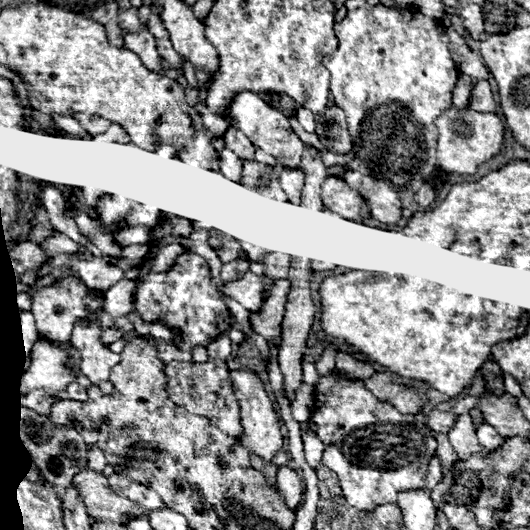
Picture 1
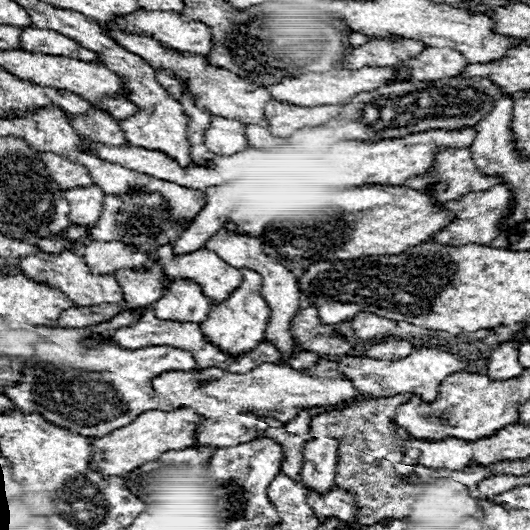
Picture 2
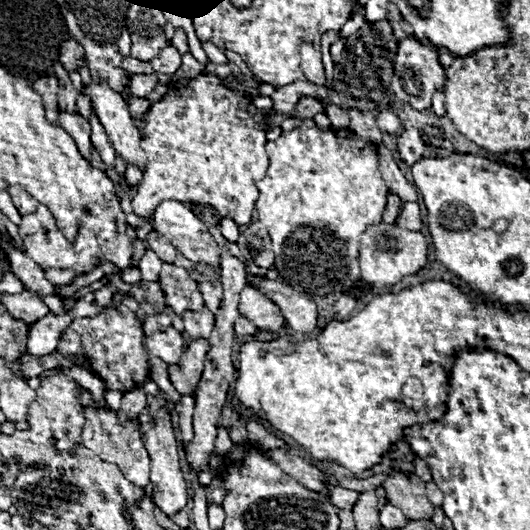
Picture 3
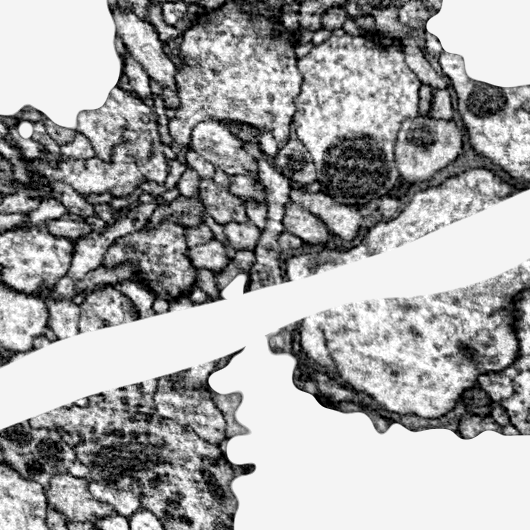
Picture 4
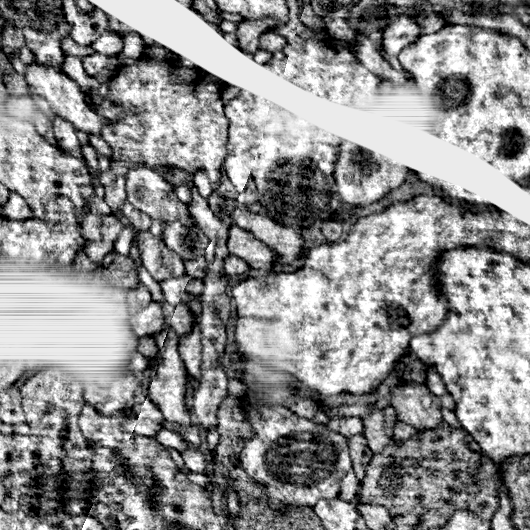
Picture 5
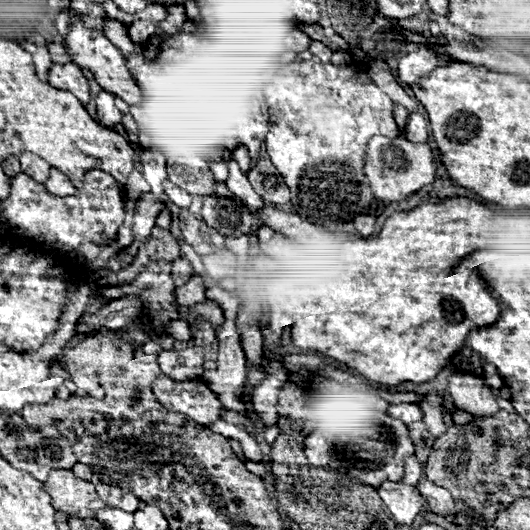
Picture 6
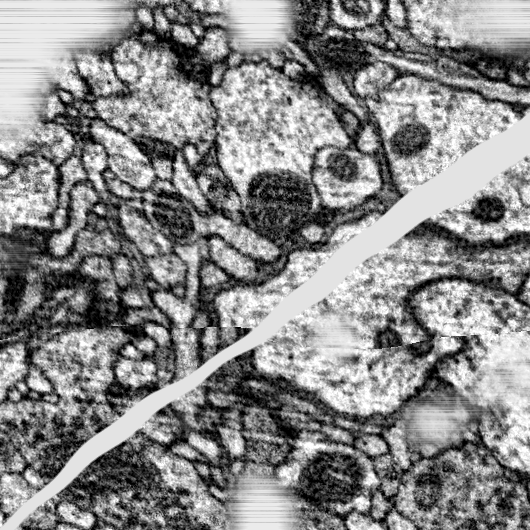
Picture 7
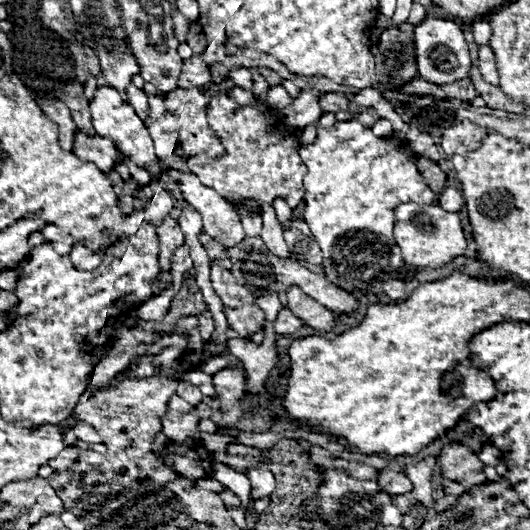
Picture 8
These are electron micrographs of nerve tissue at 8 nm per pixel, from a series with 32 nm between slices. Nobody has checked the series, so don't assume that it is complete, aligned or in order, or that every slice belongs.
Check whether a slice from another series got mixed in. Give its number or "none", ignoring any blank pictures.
2

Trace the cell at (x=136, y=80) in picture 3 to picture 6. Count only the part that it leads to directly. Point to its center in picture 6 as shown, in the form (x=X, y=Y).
(x=141, y=32)

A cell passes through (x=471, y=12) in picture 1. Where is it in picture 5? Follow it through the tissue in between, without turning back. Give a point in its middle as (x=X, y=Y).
(x=401, y=34)

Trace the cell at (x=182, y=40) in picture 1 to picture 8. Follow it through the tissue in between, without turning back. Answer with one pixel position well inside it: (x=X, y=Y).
(x=112, y=118)

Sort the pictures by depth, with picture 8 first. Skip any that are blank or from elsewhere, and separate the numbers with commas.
8, 7, 6, 5, 4, 3, 1

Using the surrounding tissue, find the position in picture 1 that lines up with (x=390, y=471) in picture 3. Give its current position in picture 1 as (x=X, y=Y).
(x=481, y=390)

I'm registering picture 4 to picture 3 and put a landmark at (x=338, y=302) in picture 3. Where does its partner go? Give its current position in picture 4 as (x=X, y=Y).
(x=381, y=206)

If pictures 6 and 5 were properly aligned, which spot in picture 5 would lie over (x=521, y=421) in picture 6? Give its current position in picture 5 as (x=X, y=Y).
(x=463, y=429)

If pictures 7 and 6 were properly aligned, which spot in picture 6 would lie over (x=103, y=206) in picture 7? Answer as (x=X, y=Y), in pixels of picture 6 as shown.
(x=166, y=216)

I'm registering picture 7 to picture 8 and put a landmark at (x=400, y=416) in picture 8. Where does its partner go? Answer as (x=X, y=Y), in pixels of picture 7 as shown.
(x=370, y=376)

